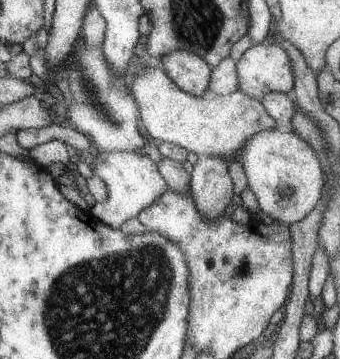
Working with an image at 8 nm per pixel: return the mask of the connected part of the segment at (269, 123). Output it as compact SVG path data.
M144 67L132 79L132 98L139 112L139 122L144 135L156 143L167 142L196 155L217 156L222 159L232 153L237 153L252 135L261 130L278 125L266 114L260 100L244 96L239 90L224 96L193 97L182 92L172 84L172 81L162 70Z

